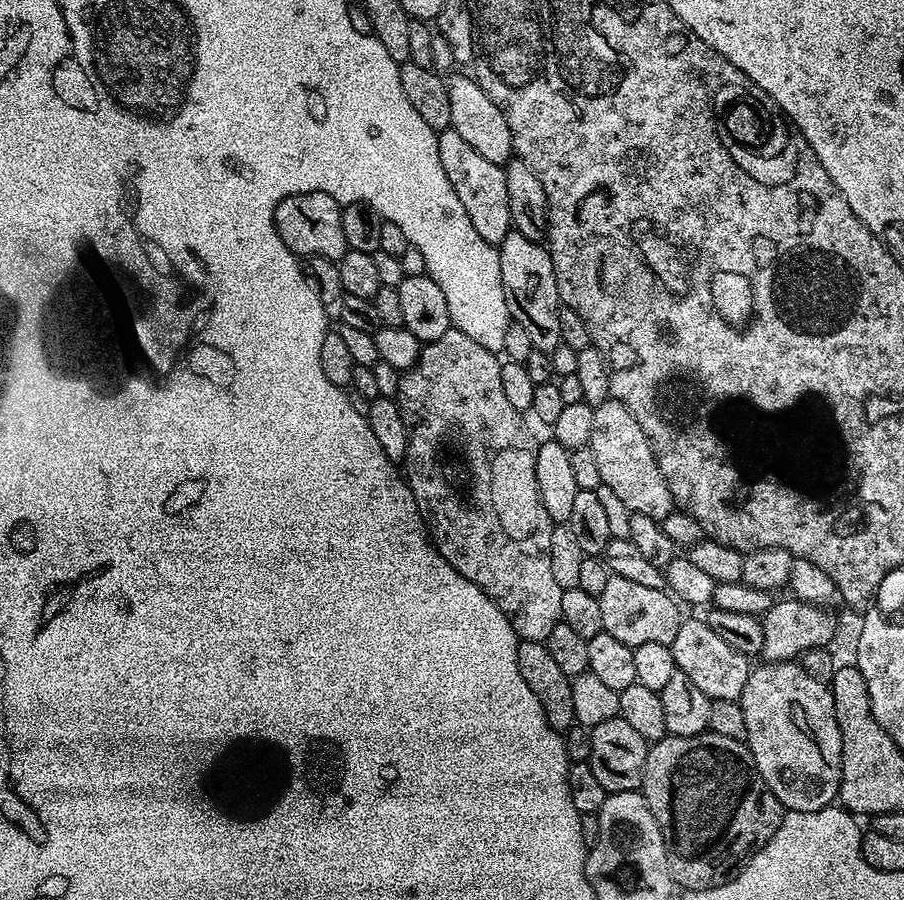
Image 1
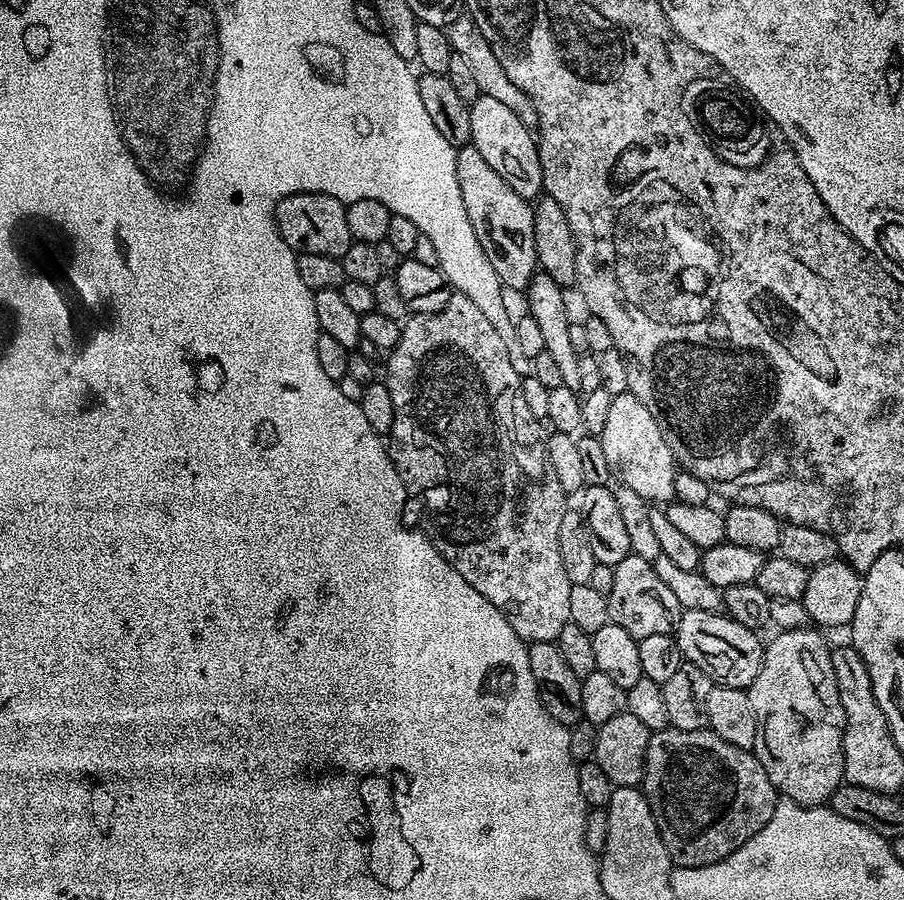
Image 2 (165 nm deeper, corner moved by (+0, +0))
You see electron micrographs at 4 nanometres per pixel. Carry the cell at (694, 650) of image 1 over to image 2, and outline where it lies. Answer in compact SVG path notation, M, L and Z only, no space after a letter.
M706 610L681 611L674 635L681 657L687 663L698 666L698 670L706 673L716 684L747 690L754 678L758 678L765 645L762 640L760 644L756 637L759 635L753 629L734 622L728 615Z

